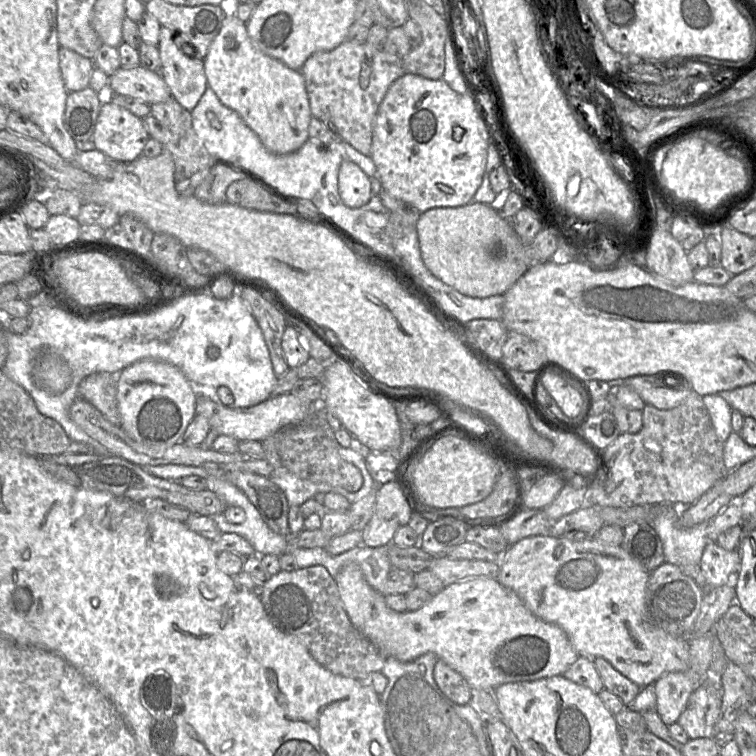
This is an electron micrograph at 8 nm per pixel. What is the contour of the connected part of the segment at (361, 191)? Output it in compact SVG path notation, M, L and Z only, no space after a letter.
M345 158L338 175L338 191L342 202L350 208L363 207L371 199L371 188L371 178L357 164Z

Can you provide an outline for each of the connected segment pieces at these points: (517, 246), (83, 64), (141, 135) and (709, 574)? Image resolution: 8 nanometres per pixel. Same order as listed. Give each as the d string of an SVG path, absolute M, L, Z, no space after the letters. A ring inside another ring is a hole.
M472 201L460 207L433 208L420 214L416 229L422 260L428 270L468 297L504 295L532 266L530 247L515 233L510 219L490 205Z
M59 48L59 67L68 92L83 90L89 86L94 61L68 48Z
M104 99L91 140L113 160L128 163L142 155L149 133L143 119Z
M708 542L704 548L700 570L708 587L723 586L735 582L741 566L739 550L728 551L716 544Z

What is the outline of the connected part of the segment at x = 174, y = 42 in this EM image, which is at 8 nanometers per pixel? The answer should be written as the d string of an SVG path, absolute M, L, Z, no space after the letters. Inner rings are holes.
M161 26L159 33L158 50L161 60L160 74L169 87L171 96L186 110L191 112L207 87L207 77L204 71L203 59L189 57L183 51L183 46L189 47L189 52L194 53L186 40L182 40L180 46L180 35L177 31Z

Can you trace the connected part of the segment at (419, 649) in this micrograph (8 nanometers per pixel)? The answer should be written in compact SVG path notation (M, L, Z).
M356 563L343 566L335 577L335 582L351 623L384 657L409 662L425 653L434 653L438 659L458 672L471 690L492 692L506 683L534 681L562 675L579 657L566 633L558 625L537 618L513 590L494 578L477 577L450 584L432 596L419 610L403 613L396 613L387 607L385 596L367 583Z

